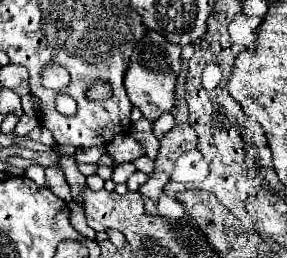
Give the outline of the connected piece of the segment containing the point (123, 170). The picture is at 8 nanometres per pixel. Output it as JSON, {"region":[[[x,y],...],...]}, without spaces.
{"region":[[[133,163],[118,164],[112,174],[112,180],[116,184],[125,183],[127,177],[130,176],[136,170]]]}

